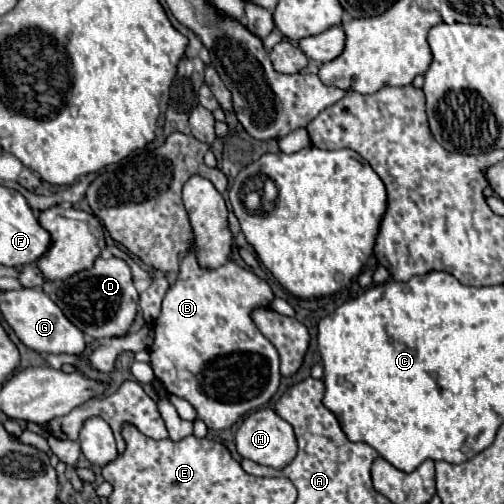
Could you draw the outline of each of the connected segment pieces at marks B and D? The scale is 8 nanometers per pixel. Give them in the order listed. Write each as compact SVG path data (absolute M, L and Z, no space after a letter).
M188 253L180 261L180 271L174 287L170 287L162 301L162 311L154 323L154 343L150 347L152 369L156 379L164 387L192 403L208 429L228 429L240 417L256 411L272 399L280 385L280 359L274 345L258 331L250 313L256 307L270 307L274 299L272 289L266 281L256 277L250 269L236 261L228 261L218 269L200 267L194 253Z
M98 257L92 269L80 271L58 285L56 305L78 329L82 329L92 339L126 335L138 311L138 291L132 283L128 263L118 257Z

